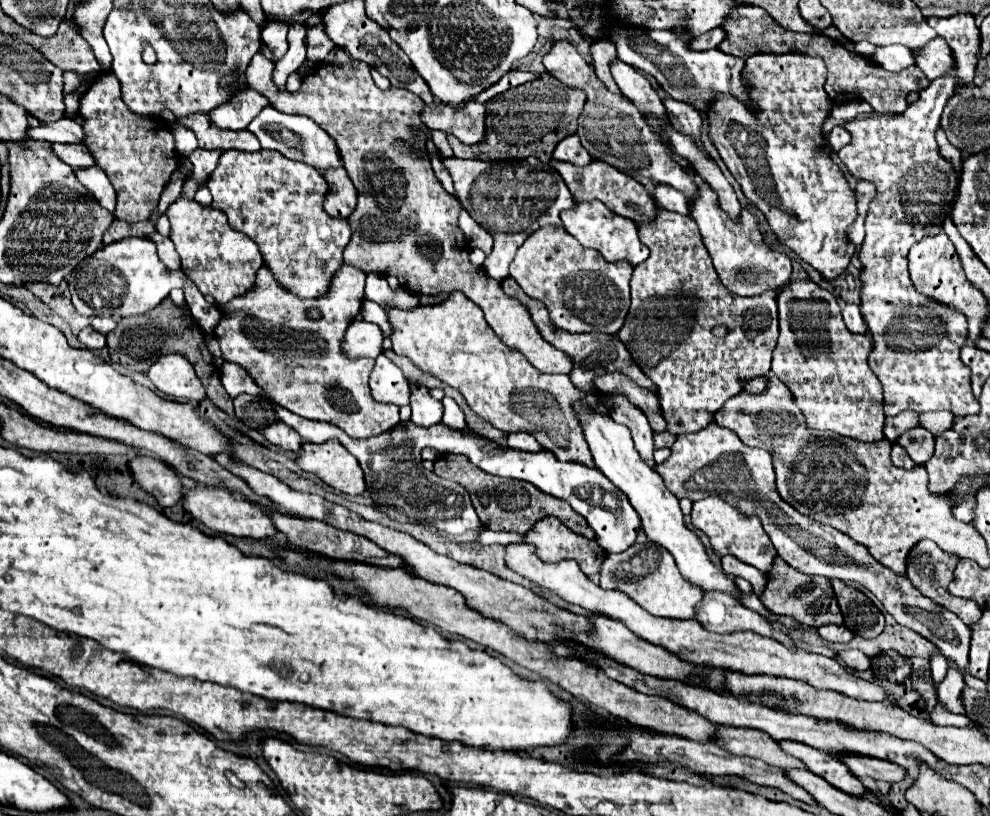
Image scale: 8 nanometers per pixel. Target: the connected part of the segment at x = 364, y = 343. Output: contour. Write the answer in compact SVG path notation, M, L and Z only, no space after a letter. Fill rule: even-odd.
M355 320L343 338L341 354L357 360L357 358L377 358L383 352L383 332L377 324Z

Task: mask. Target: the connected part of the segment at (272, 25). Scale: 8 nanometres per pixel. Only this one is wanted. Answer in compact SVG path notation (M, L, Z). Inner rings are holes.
M269 20L261 32L261 38L265 42L265 46L273 52L273 56L277 60L281 60L287 52L287 24L285 22L277 22L277 20Z

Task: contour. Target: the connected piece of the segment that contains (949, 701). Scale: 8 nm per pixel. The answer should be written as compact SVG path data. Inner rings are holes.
M949 668L947 678L937 688L937 698L949 712L963 714L963 696L961 696L963 688L965 688L963 676L957 670Z

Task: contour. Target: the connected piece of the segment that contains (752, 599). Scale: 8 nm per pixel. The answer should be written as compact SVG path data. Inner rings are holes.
M743 593L741 597L742 597L742 600L741 600L742 605L758 612L763 617L768 619L768 617L769 617L768 611L764 607L760 598L755 593L751 593L751 594Z

